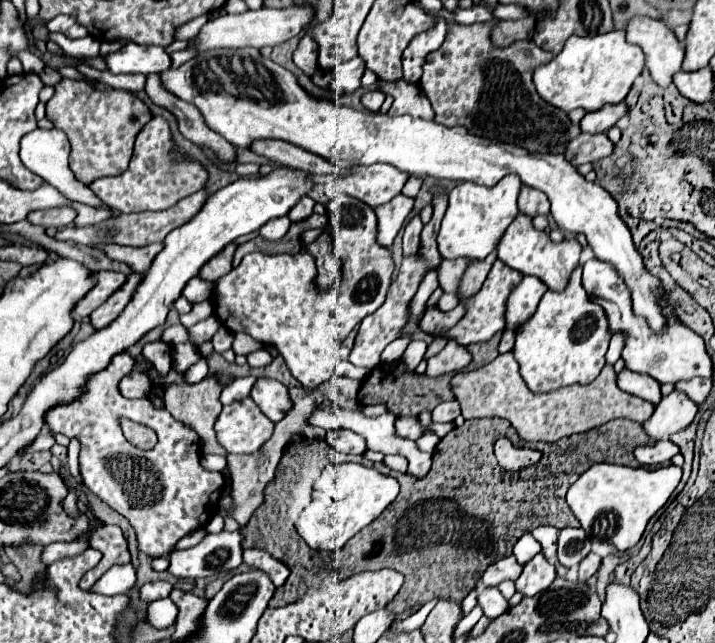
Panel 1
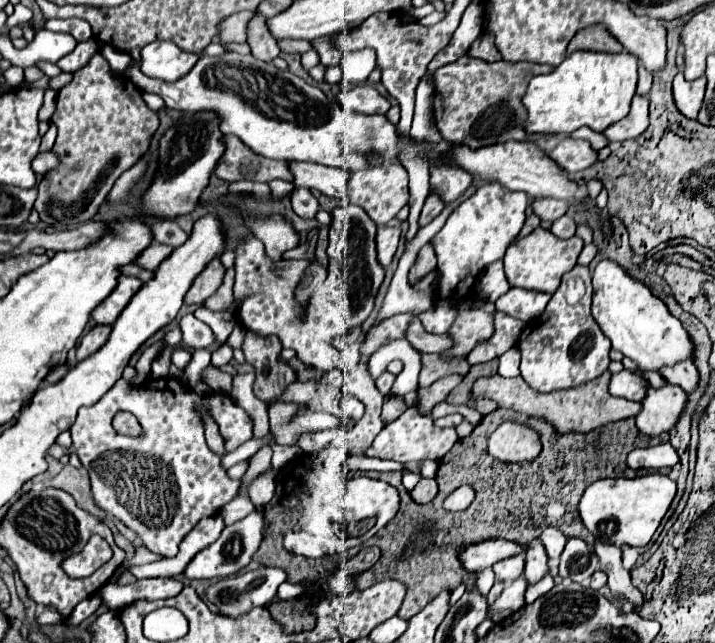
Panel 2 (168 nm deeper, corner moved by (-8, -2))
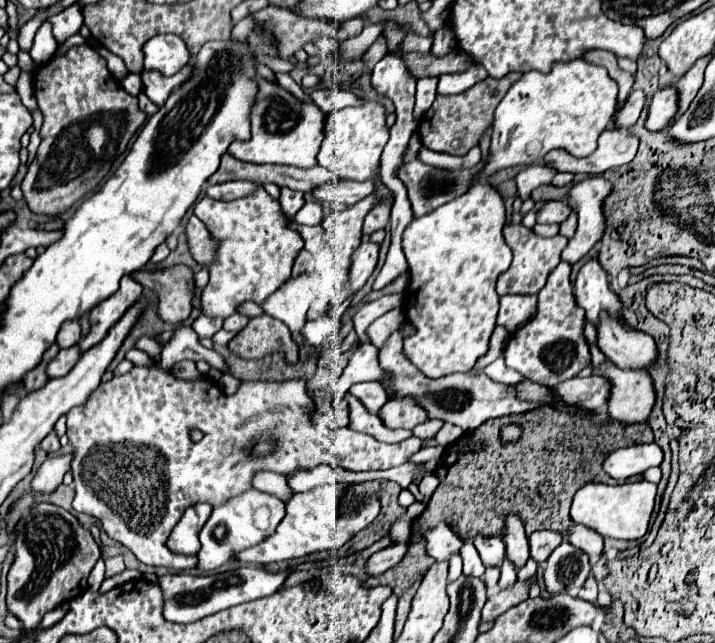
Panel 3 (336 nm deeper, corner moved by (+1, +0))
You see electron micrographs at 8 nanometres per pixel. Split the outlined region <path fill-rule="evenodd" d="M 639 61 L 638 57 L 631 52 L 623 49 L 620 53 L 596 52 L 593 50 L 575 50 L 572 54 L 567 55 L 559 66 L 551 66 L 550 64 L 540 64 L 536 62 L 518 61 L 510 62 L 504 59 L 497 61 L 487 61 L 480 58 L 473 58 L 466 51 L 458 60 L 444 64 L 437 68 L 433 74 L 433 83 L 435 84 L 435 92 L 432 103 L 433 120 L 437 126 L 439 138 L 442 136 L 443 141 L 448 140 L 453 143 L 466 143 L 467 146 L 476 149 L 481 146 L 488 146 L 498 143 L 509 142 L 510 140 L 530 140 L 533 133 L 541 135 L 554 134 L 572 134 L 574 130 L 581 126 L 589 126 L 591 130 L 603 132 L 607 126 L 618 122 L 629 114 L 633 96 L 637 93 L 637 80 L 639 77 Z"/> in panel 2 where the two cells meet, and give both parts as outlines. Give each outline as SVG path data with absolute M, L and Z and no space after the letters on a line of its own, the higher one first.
M625 49L620 53L575 50L567 55L552 72L530 79L523 99L524 107L528 112L528 119L525 123L526 132L530 136L533 133L569 135L581 126L589 126L591 130L603 132L607 126L629 114L633 96L637 93L638 67L638 57Z
M466 51L458 60L444 64L437 68L433 74L435 92L432 103L433 120L437 126L439 138L453 143L466 143L467 146L476 149L510 140L530 140L531 136L526 132L525 123L528 119L527 108L524 107L523 99L530 79L552 72L555 66L536 62L518 61L510 62L504 59L487 61L473 58Z

